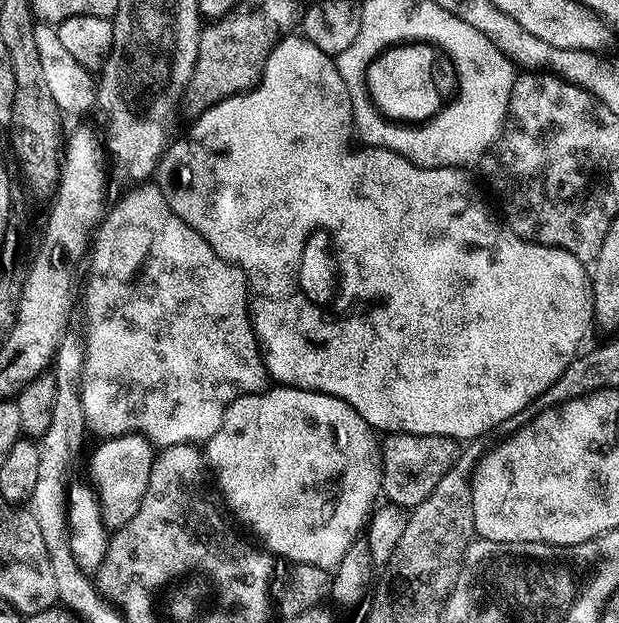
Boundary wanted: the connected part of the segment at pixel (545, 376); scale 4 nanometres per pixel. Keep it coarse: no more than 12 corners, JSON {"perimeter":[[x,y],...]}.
{"perimeter":[[291,33],[167,146],[275,384],[474,441],[587,264],[352,143]]}

